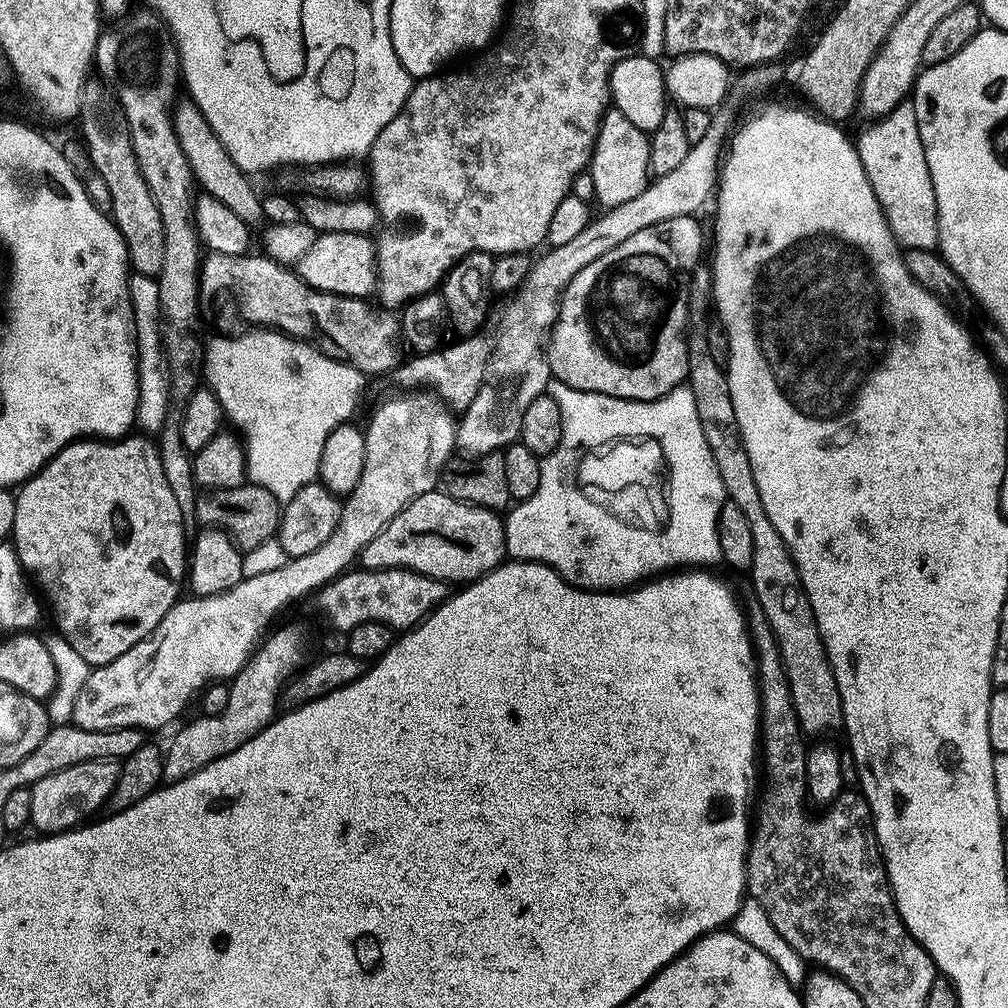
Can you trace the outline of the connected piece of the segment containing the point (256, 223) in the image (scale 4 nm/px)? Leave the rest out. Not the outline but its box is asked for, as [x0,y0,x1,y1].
[174,103,267,230]

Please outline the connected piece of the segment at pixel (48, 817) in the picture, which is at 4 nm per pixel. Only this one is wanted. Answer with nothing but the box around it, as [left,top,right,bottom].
[31,760,121,834]

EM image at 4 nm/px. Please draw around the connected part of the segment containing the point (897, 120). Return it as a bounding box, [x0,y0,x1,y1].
[858,102,941,254]

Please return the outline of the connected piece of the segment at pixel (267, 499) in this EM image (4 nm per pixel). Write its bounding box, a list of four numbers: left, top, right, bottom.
[197,484,282,554]

